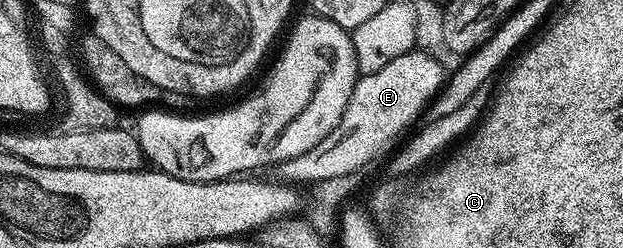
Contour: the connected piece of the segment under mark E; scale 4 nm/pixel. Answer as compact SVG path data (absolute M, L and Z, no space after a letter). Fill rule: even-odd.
M416 48L405 56L397 56L397 60L389 60L381 72L360 76L355 82L349 104L345 104L345 112L337 128L333 128L333 132L329 132L321 144L309 148L309 152L301 152L301 156L293 156L293 160L278 163L278 181L283 184L312 184L330 180L363 170L374 158L381 157L390 148L391 141L414 118L416 120L422 115L427 104L444 85L442 64L433 55L422 54L421 50Z

